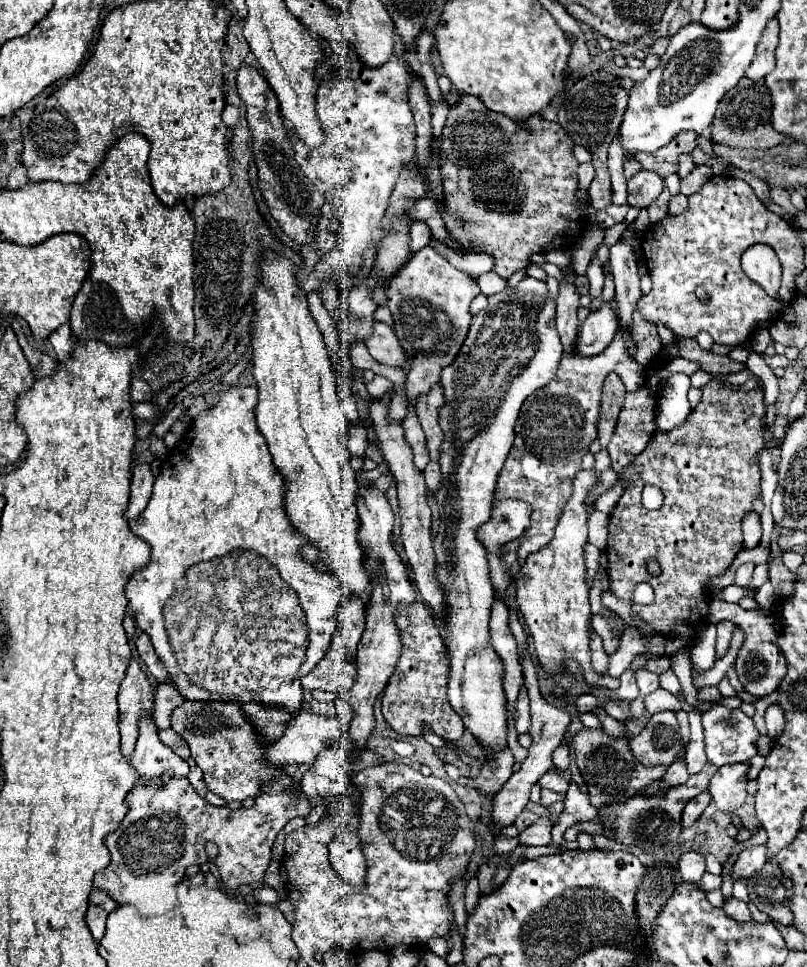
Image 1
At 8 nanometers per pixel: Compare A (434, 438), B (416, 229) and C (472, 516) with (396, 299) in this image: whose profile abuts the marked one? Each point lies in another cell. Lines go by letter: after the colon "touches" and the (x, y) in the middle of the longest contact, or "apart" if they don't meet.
A: touches (419, 421)
B: touches (420, 248)
C: touches (458, 351)

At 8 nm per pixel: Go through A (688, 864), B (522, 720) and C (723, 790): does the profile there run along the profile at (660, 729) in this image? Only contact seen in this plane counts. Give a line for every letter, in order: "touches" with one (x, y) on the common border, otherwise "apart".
A: apart
B: apart
C: apart

